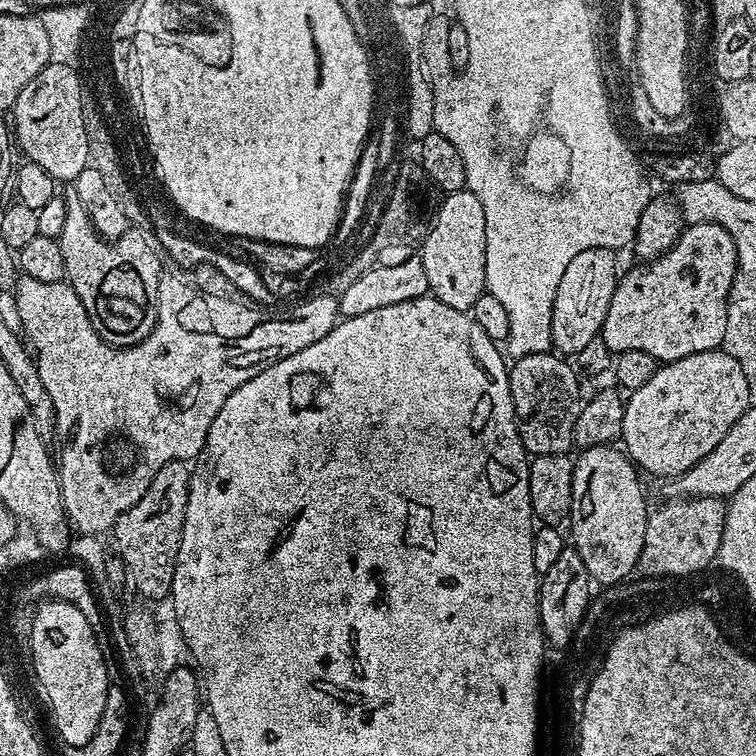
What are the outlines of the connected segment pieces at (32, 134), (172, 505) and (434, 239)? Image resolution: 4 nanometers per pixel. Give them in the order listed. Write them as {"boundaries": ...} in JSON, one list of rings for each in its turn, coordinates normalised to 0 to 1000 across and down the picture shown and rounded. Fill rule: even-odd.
{"boundaries":[[[[65,82],[50,99],[33,112],[29,124],[24,124],[21,131],[21,142],[15,144],[13,153],[21,157],[21,169],[19,164],[19,185],[26,189],[26,196],[33,202],[30,204],[36,210],[45,213],[50,220],[56,220],[56,225],[61,225],[61,230],[70,233],[77,241],[98,241],[103,235],[103,230],[108,230],[108,225],[115,222],[115,198],[112,197],[111,169],[107,168],[106,155],[106,116],[102,116],[101,102],[95,101],[89,90],[81,90]]],[[[226,608],[204,627],[190,653],[167,676],[155,684],[152,729],[164,741],[168,766],[196,792],[196,796],[216,794],[228,782],[230,749],[243,694],[249,632],[251,619],[245,610]]],[[[622,253],[594,254],[586,263],[577,280],[577,298],[571,296],[565,303],[565,312],[553,329],[553,343],[558,347],[558,357],[563,357],[567,388],[590,399],[590,405],[601,405],[601,410],[623,414],[627,399],[632,399],[643,384],[643,283],[638,278],[638,267],[632,267]]]]}

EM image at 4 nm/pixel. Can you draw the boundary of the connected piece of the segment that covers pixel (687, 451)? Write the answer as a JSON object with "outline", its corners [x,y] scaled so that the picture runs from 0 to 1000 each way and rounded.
{"outline":[[[956,463],[919,466],[901,476],[874,480],[857,504],[829,520],[820,570],[824,597],[831,599],[831,607],[843,620],[853,626],[898,632],[903,624],[913,622],[913,616],[934,606],[934,601],[939,601],[955,579],[960,579],[960,569],[981,553],[996,529],[992,511],[987,508],[987,495],[981,495],[981,484],[976,484],[976,479],[971,479],[971,474]]]}

